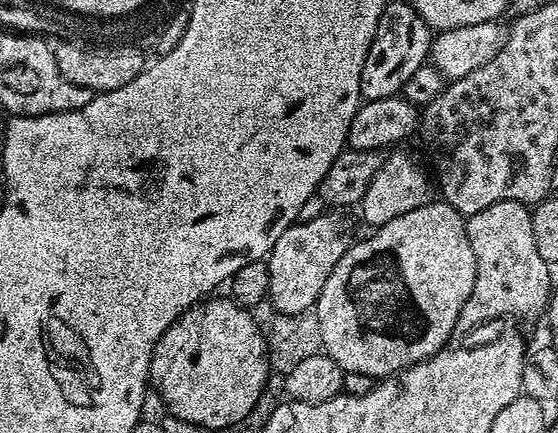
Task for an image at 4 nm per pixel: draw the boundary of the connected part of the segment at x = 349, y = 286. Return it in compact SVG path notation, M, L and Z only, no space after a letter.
M429 202L419 206L416 210L409 210L398 218L393 218L385 225L377 227L365 240L353 243L338 258L338 266L330 270L330 278L326 278L326 286L322 286L322 294L318 294L316 307L314 309L318 318L318 326L322 330L322 348L338 366L344 369L345 373L370 375L375 378L387 378L396 375L398 372L412 368L418 362L428 360L435 352L441 352L443 348L453 339L452 331L458 322L458 314L462 314L462 306L466 306L466 298L470 298L470 290L474 290L474 274L476 263L474 262L474 250L470 247L468 237L468 225L465 217L460 215L449 204L443 202Z

